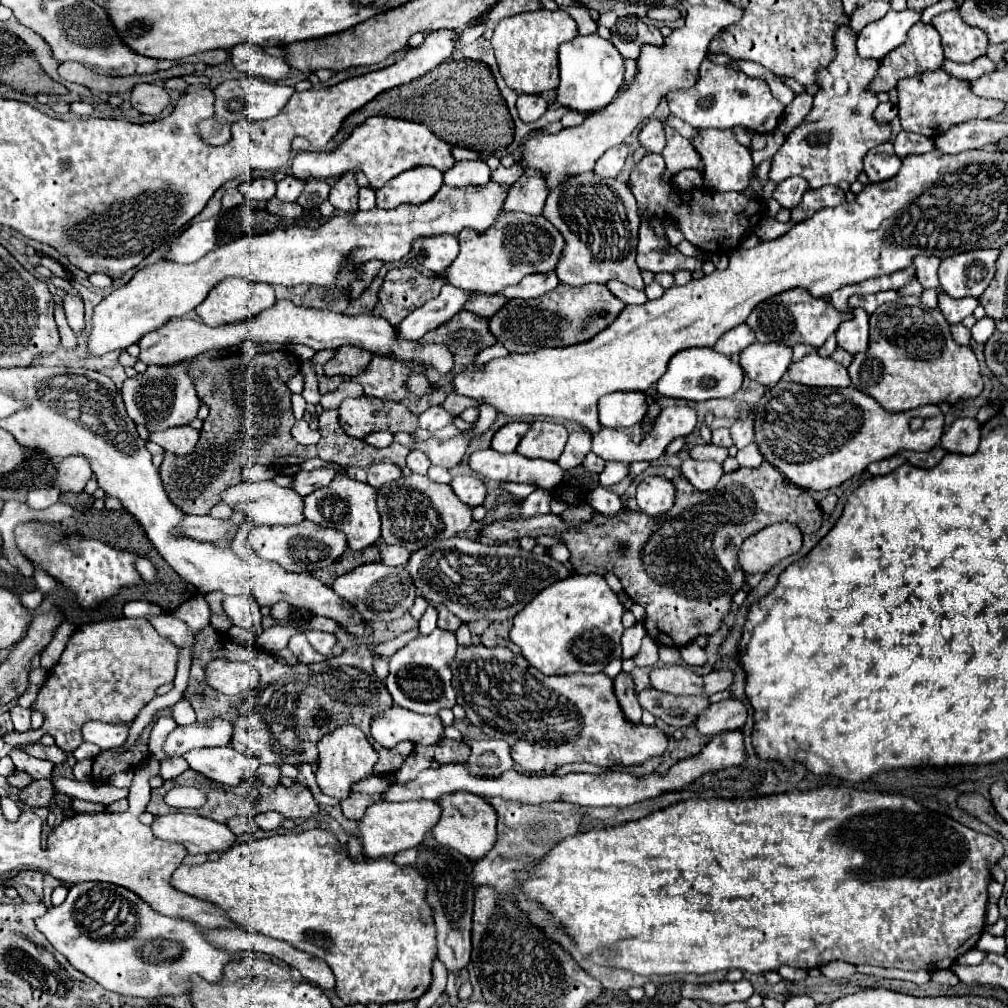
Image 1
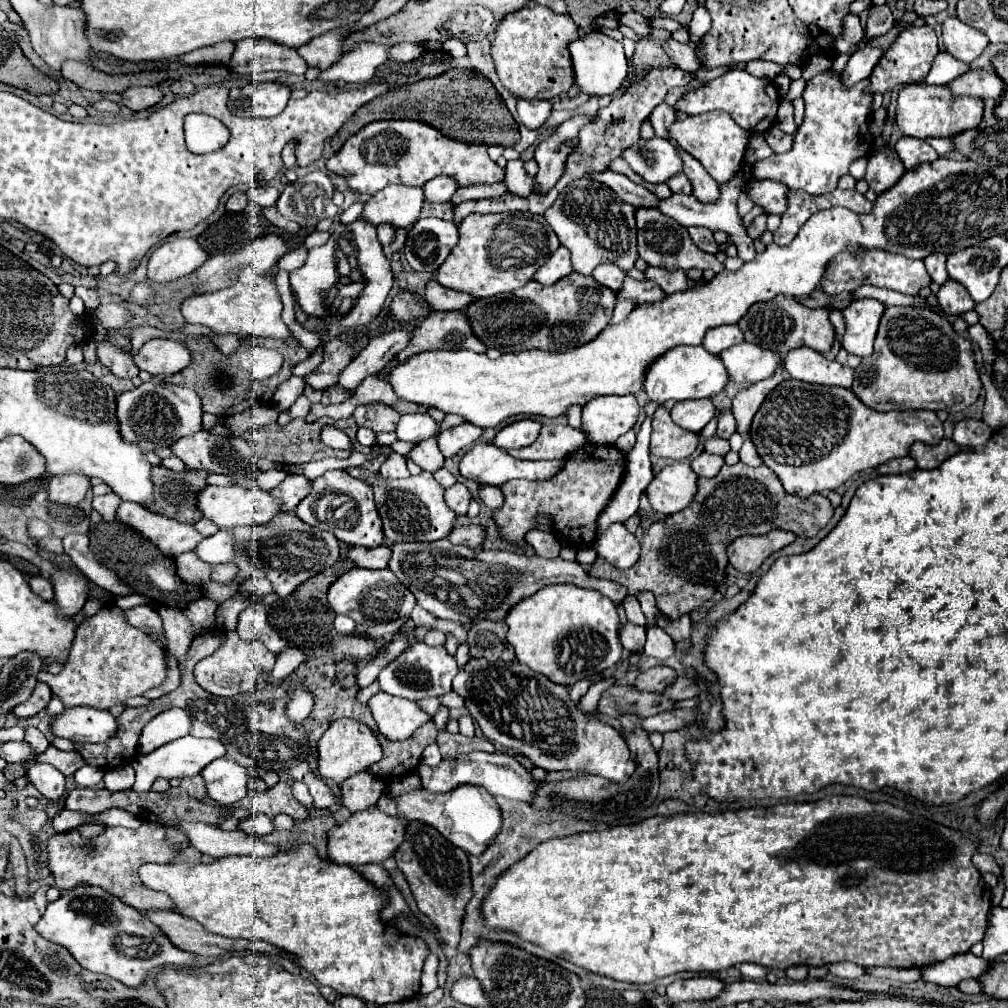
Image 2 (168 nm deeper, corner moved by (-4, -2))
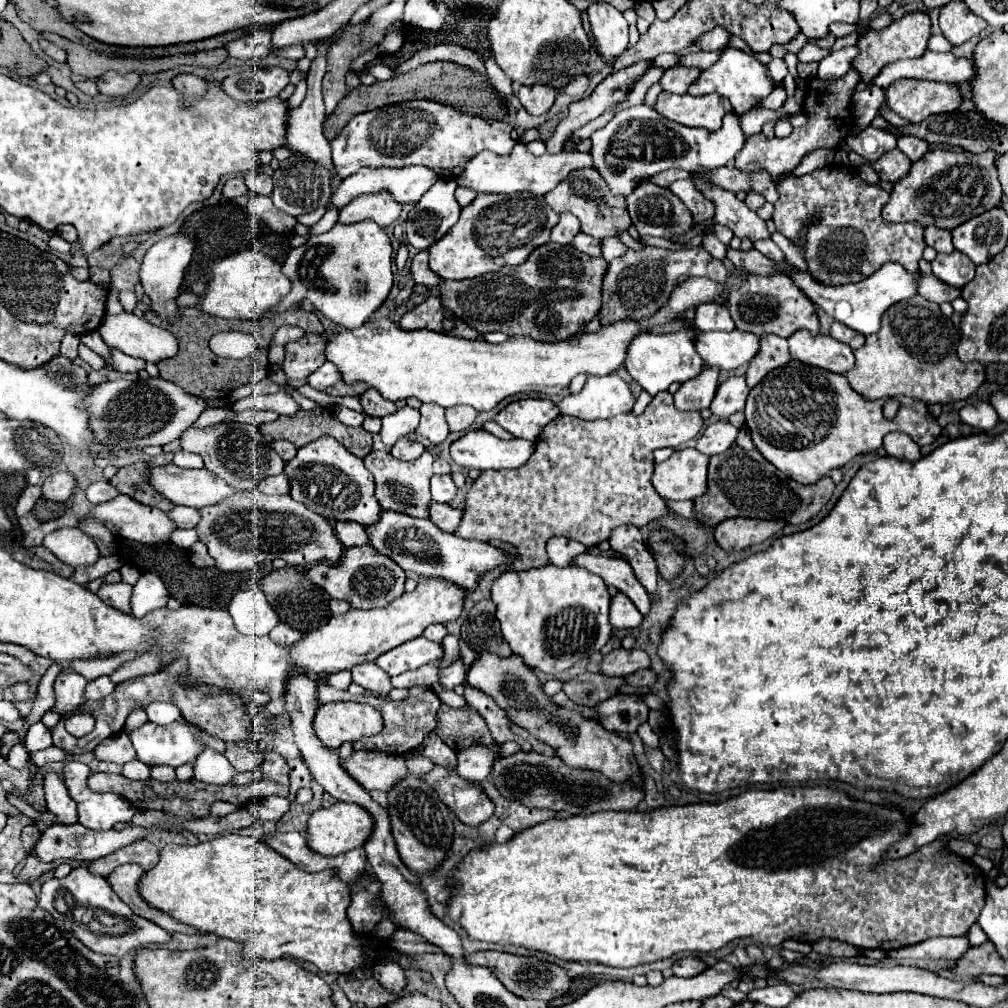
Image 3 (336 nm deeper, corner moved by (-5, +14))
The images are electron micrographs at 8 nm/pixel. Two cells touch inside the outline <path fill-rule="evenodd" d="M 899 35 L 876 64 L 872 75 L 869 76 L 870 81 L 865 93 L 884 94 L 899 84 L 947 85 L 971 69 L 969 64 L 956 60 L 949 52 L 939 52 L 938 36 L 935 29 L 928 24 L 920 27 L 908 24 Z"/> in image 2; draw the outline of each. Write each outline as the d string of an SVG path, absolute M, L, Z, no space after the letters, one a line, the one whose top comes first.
M908 24L899 35L876 64L872 75L869 76L870 81L865 93L884 94L899 84L924 83L924 79L932 69L934 59L939 54L939 39L935 29L928 24L920 27Z
M943 51L934 59L932 69L924 79L924 83L930 85L947 85L952 80L960 78L966 72L969 72L970 65L956 60L949 52Z

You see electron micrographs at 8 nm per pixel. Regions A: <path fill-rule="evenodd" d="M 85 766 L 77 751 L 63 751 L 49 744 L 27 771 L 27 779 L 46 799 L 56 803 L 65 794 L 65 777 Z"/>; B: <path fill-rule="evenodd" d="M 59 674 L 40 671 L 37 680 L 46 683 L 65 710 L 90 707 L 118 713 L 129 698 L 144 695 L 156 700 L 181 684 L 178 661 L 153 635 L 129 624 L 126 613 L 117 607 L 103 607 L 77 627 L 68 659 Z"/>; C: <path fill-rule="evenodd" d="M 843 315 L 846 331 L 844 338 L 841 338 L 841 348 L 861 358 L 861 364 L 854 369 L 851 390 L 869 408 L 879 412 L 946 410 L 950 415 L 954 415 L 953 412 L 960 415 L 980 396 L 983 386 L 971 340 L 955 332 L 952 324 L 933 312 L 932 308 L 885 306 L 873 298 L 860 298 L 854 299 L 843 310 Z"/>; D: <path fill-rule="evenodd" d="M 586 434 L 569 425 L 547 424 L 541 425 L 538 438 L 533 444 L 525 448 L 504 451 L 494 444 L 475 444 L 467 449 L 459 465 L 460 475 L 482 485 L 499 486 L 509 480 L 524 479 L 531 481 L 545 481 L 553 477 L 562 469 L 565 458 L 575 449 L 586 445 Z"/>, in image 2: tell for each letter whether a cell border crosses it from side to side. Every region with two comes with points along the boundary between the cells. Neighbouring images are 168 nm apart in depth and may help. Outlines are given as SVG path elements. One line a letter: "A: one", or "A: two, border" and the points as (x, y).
A: two, border (36, 761), (51, 763), (64, 777)
B: two, border (168, 652), (166, 654), (167, 675), (165, 679), (160, 685), (149, 689), (144, 695)
C: two, border (887, 306), (882, 312), (877, 325), (872, 352), (861, 359)
D: two, border (506, 453), (518, 458), (532, 460), (548, 458), (561, 458), (563, 460)

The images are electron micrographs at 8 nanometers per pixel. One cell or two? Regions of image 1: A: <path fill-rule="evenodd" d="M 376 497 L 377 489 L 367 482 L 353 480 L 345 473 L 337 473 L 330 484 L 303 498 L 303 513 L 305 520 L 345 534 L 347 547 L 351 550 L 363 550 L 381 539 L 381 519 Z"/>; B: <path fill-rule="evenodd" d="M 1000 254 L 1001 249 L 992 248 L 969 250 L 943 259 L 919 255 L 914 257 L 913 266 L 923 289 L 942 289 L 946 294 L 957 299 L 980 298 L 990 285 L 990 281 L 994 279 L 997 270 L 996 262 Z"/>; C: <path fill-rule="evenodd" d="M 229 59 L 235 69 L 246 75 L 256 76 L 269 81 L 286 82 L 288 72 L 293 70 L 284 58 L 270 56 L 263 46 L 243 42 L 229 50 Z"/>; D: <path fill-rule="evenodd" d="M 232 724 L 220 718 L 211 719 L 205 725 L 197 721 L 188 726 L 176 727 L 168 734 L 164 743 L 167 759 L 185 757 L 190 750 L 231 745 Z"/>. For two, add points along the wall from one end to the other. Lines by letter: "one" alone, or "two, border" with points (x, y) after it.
A: one
B: two, border (941, 259), (937, 270), (940, 288)
C: one
D: one

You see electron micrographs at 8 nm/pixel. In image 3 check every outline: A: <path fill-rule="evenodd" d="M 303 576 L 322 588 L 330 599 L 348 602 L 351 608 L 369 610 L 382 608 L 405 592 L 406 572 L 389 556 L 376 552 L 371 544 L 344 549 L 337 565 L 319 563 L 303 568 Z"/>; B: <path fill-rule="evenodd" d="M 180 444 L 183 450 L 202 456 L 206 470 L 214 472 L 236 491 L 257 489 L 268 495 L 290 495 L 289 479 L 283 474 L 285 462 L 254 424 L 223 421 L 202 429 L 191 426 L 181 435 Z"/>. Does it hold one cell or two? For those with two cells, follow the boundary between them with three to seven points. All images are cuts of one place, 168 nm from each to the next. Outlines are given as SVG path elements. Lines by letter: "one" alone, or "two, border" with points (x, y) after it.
A: one
B: two, border (282, 473), (265, 477), (256, 488)

